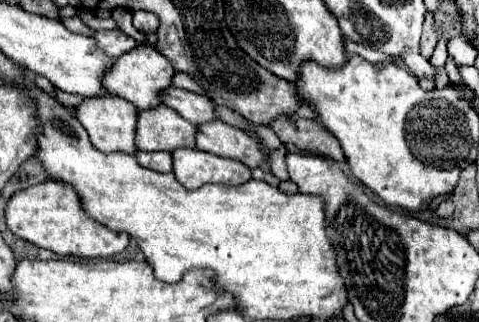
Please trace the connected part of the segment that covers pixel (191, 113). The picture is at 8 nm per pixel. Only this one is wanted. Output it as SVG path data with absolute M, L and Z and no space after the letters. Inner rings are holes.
M170 87L164 91L162 101L164 101L164 105L176 109L186 121L190 121L194 125L202 125L202 123L216 119L214 103L206 95L198 95L198 93Z

